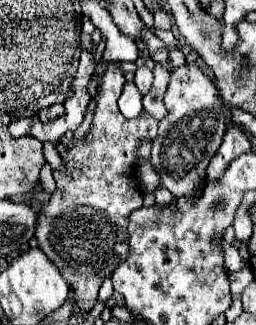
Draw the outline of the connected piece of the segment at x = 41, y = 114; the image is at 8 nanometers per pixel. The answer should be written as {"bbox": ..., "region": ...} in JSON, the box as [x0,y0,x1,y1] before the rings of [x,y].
{"bbox":[37,104,63,120],"region":[[[53,104],[53,106],[49,106],[49,108],[43,108],[43,110],[39,110],[37,112],[37,120],[53,120],[53,118],[57,118],[59,114],[63,114],[63,104]]]}

